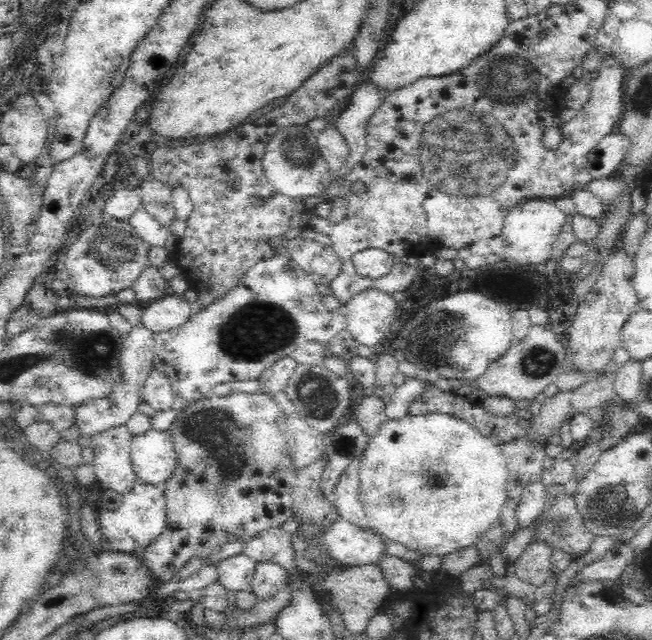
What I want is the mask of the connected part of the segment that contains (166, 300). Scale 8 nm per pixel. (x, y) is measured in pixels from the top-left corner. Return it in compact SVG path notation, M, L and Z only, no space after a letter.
M169 292L152 302L144 310L140 321L155 333L176 330L192 320L192 306L185 295Z

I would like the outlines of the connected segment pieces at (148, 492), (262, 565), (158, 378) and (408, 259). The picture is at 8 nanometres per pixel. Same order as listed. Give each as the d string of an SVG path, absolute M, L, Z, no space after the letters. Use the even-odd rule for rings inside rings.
M146 481L137 482L130 492L122 495L121 503L116 512L126 520L126 528L137 542L134 554L140 558L144 550L151 546L169 526L166 512L166 493L164 488Z
M262 561L255 564L251 582L251 591L262 602L275 596L284 582L290 580L290 575L277 563Z
M153 364L142 384L142 388L140 388L140 393L144 396L145 402L156 411L166 410L174 402L175 394L171 386L172 381L166 372Z
M370 248L356 253L353 262L358 274L372 279L388 274L392 270L392 266L398 264L398 262L412 267L420 267L418 257L396 255L378 248Z

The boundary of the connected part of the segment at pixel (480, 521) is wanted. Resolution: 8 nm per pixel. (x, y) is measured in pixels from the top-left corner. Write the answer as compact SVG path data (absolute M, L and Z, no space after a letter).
M436 412L426 415L406 415L400 420L387 419L384 422L384 426L378 430L378 434L374 438L369 439L361 457L362 462L360 462L359 470L360 498L364 505L369 526L376 535L392 540L402 545L408 551L416 552L416 555L419 557L438 556L438 558L442 559L450 554L455 554L455 552L474 546L478 539L482 538L486 532L495 526L500 512L502 512L502 508L506 504L506 498L508 498L507 478L509 476L509 468L507 467L507 458L502 452L502 447L495 445L490 438L484 436L475 427L450 414Z

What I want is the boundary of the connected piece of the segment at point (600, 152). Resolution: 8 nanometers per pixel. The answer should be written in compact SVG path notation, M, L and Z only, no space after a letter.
M615 132L604 135L585 158L585 169L592 178L613 178L625 157L629 140Z

